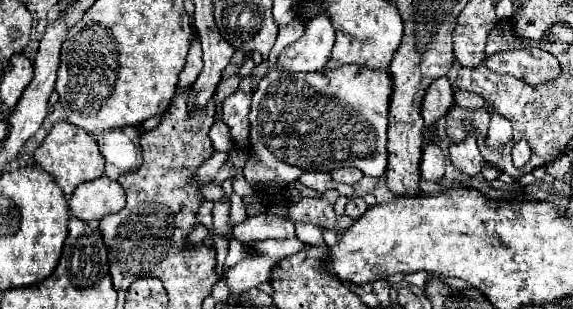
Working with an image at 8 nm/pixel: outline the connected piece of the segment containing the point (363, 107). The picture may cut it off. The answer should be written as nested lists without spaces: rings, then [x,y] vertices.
[[[347,64],[319,74],[279,74],[271,68],[253,94],[249,112],[251,154],[243,168],[245,180],[257,190],[281,190],[295,182],[301,172],[331,172],[341,166],[359,168],[365,176],[381,178],[387,166],[387,116],[391,100],[391,72]]]

